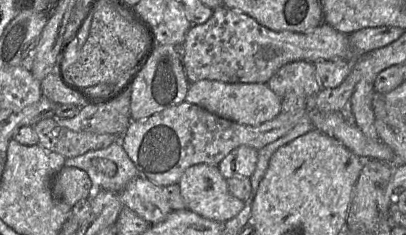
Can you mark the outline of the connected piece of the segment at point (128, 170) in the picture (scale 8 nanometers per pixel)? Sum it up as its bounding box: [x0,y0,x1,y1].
[65,136,140,193]

